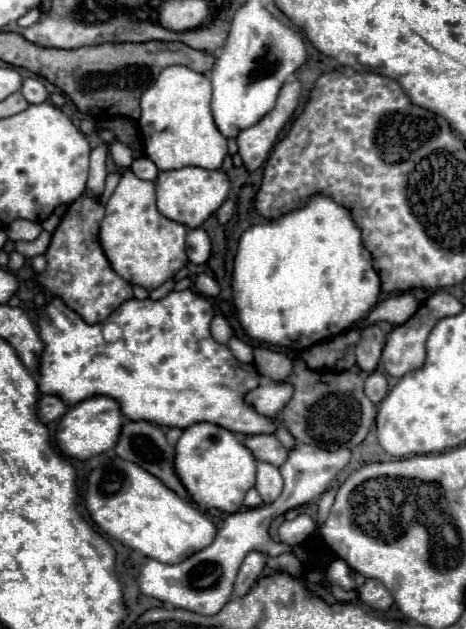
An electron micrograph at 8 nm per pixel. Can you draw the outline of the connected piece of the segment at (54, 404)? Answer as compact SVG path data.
M40 396L38 410L36 410L40 422L50 424L50 422L58 420L64 412L66 412L66 406L62 410L62 400L60 398L56 398L56 396Z

